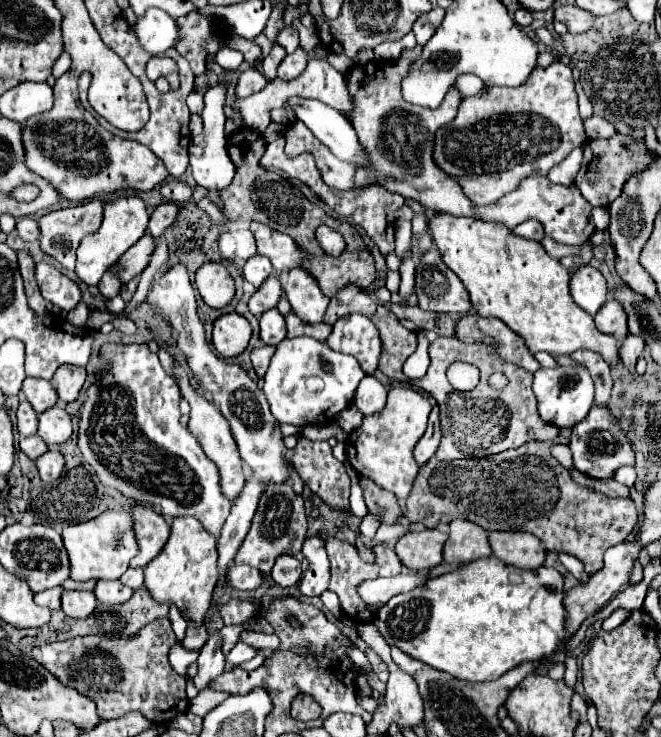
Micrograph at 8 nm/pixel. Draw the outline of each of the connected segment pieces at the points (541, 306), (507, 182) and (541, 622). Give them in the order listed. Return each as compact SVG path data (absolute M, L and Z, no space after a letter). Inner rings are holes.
M439 212L427 220L427 226L441 252L441 260L459 276L479 316L503 320L513 332L525 338L533 354L545 350L557 356L589 348L601 354L607 364L619 362L617 340L599 332L593 318L573 302L569 294L569 270L551 258L541 242L513 234L505 224Z
M551 64L549 68L535 68L529 84L519 88L483 88L475 96L463 98L453 122L437 130L433 158L441 170L453 176L473 204L493 204L507 192L515 190L527 176L547 176L547 172L565 160L569 152L587 140L583 122L577 110L577 92L573 70L567 64Z
M489 556L465 564L455 572L437 576L413 592L393 596L393 600L377 612L375 624L385 642L389 646L397 646L407 656L421 660L435 670L447 672L457 680L487 682L497 680L525 660L543 658L557 648L565 636L563 598L563 576L555 568L541 566L531 572Z

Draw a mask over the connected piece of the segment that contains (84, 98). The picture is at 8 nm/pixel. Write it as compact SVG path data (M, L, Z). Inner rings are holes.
M88 72L81 74L78 80L78 92L79 92L79 101L83 104L83 108L87 112L91 112L91 105L88 101L88 89L91 84L92 76Z

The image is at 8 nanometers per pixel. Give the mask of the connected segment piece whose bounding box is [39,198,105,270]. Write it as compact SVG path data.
M93 198L93 200L87 200L83 204L77 204L77 206L71 206L71 208L61 208L61 210L55 210L55 212L41 216L39 218L41 250L45 254L49 254L51 258L55 258L63 268L73 270L75 268L75 252L77 252L83 236L91 234L101 224L103 206L105 206L105 202L101 198Z

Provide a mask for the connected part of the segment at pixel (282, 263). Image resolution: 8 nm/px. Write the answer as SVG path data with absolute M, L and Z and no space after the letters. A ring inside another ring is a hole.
M251 222L251 232L257 240L257 254L267 256L277 272L287 272L301 266L305 252L289 236L273 232L261 222Z

